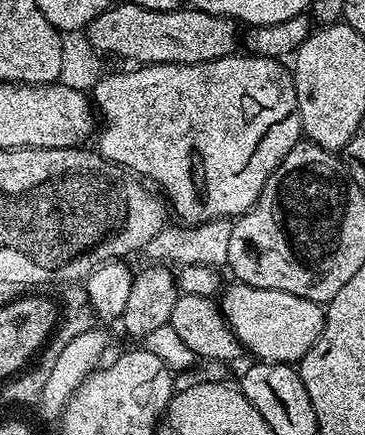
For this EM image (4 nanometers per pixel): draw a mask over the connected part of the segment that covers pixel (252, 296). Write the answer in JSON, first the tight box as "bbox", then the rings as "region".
{"bbox":[218,282,325,365],"region":[[[232,282],[232,285],[223,289],[218,303],[220,311],[224,313],[224,322],[232,329],[232,333],[240,340],[245,349],[253,352],[255,359],[270,364],[295,365],[318,342],[324,329],[325,309],[315,304],[313,300],[298,298],[298,294],[286,294],[282,290],[266,290],[255,288],[249,284]]]}

